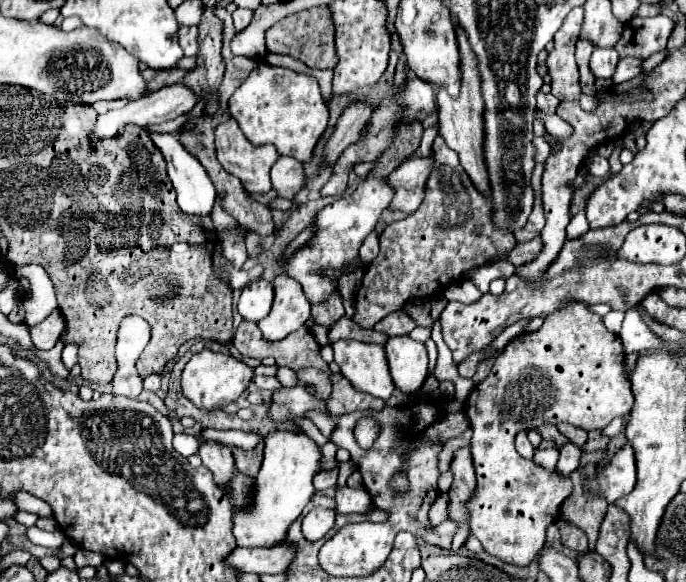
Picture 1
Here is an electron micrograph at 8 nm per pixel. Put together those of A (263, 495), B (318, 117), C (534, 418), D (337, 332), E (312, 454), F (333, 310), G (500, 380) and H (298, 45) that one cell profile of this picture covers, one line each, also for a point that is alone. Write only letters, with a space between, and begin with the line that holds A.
A E
B
C G
D
F
H

